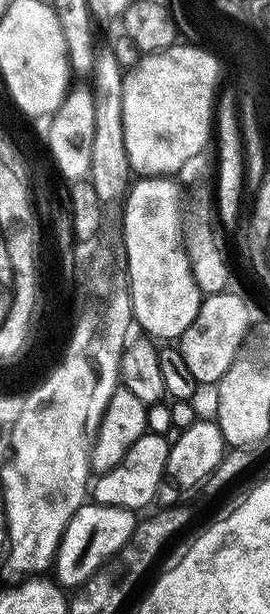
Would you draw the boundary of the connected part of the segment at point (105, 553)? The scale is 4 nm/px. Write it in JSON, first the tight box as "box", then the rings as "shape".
{"box":[55,501,139,589],"shape":[[[96,501],[86,502],[71,517],[55,556],[56,582],[62,588],[76,589],[107,563],[109,559],[129,542],[131,533],[139,522],[134,512],[122,507],[104,507]]]}

